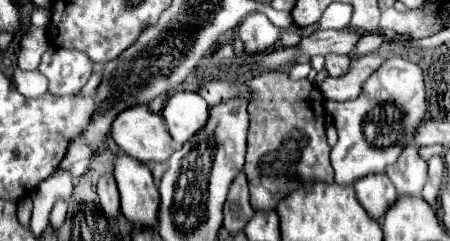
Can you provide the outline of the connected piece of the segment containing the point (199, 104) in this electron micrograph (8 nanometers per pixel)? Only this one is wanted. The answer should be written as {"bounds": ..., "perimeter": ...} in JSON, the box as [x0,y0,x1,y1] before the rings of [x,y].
{"bounds":[161,92,209,144],"perimeter":[[[173,92],[167,98],[161,116],[171,138],[177,144],[185,144],[201,126],[205,126],[207,110],[209,104],[197,92]]]}

